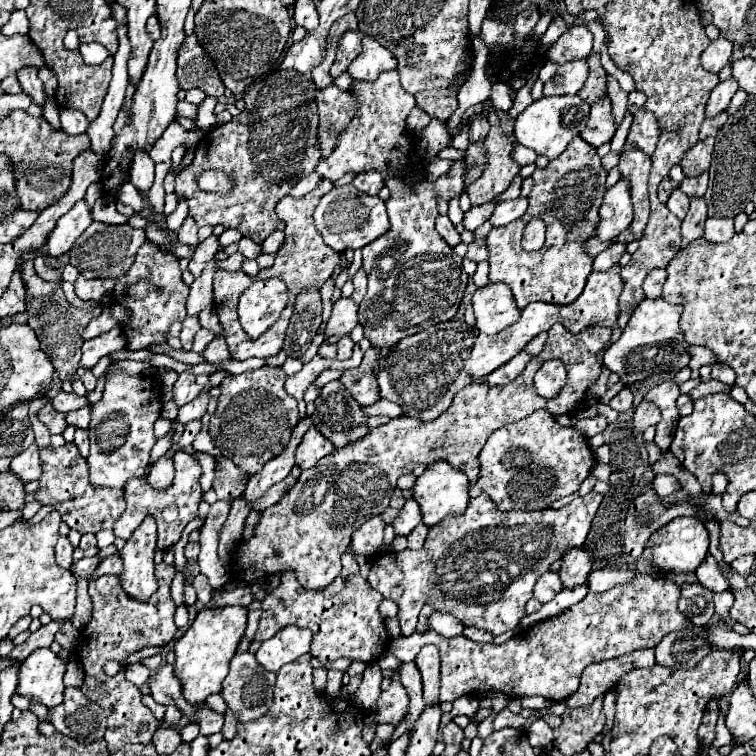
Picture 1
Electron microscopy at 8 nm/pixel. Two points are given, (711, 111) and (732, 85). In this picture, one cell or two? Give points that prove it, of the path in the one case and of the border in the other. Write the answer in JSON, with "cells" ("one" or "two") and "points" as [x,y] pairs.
{"cells":"one","points":[[716,108]]}

